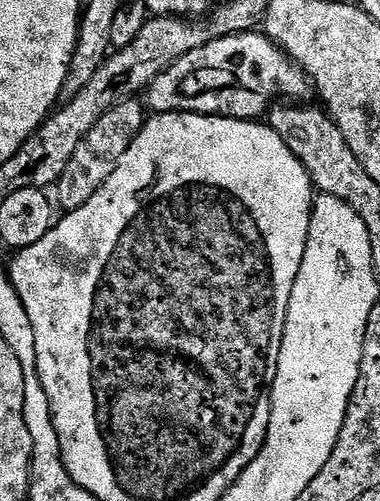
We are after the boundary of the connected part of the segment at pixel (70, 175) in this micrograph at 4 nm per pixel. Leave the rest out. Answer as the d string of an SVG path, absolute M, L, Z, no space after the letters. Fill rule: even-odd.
M138 97L127 99L125 102L119 102L89 132L83 137L83 142L77 144L77 152L73 152L73 160L69 160L69 168L59 177L57 191L59 190L59 202L64 207L64 211L70 212L81 208L89 196L93 196L113 176L113 172L119 166L121 156L133 144L133 140L141 132L145 121L145 106ZM140 102L140 103L139 103Z

